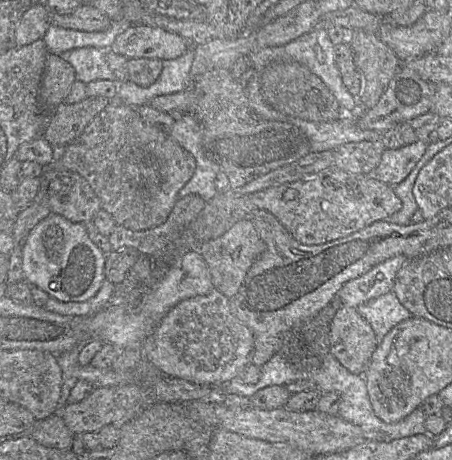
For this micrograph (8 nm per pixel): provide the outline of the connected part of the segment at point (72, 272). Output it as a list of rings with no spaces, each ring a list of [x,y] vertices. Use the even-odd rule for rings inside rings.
[[[51,213],[38,222],[26,237],[21,257],[23,280],[57,301],[84,302],[97,293],[105,280],[105,256],[90,240],[84,224],[73,223]],[[43,239],[47,239],[46,244],[43,244]]]

